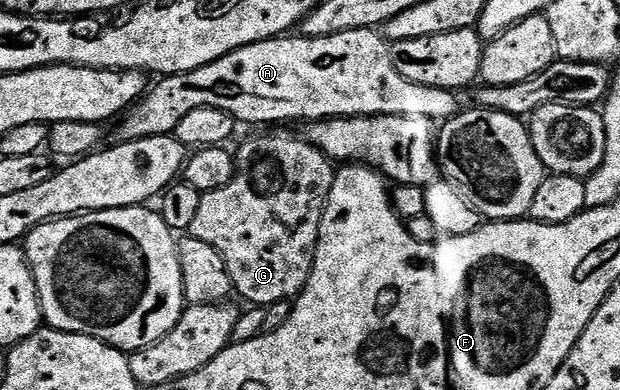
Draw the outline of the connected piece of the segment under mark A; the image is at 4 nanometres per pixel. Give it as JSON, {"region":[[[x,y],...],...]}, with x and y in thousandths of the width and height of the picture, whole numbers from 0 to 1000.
{"region":[[[589,69],[508,100],[468,97],[474,95],[427,100],[381,126],[323,177],[256,200],[255,215],[250,223],[247,215],[189,318],[189,364],[205,367],[232,351],[279,346],[284,321],[290,321],[290,310],[297,310],[297,300],[303,300],[310,279],[331,274],[355,279],[376,295],[385,318],[435,315],[429,321],[468,321],[461,315],[473,305],[565,305],[571,295],[690,300],[702,310],[724,310],[747,282],[748,267],[737,254],[740,246],[734,236],[658,208],[658,197],[652,197],[645,177],[639,177],[629,133],[631,113],[608,77]]]}

